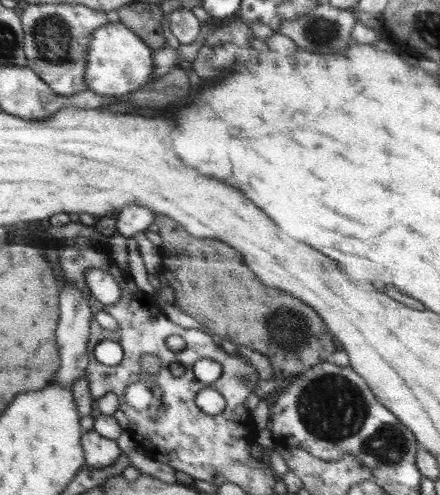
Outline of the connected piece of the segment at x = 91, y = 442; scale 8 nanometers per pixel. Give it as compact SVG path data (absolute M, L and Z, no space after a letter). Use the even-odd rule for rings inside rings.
M88 431L82 438L87 468L100 469L112 465L122 454L118 442L106 439L96 431Z

